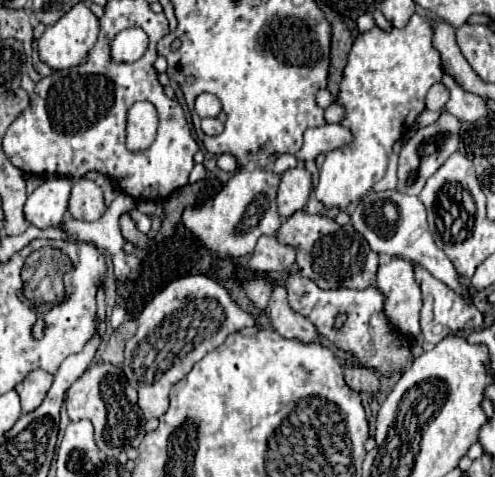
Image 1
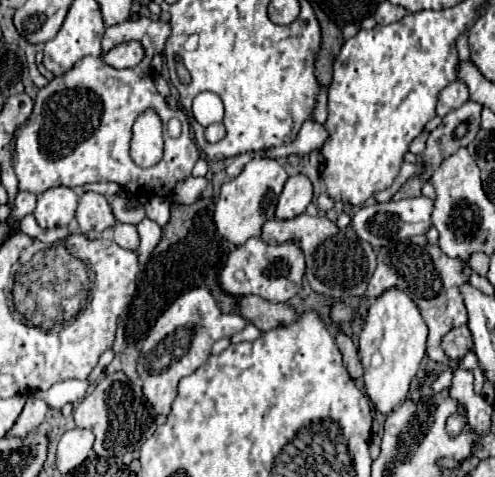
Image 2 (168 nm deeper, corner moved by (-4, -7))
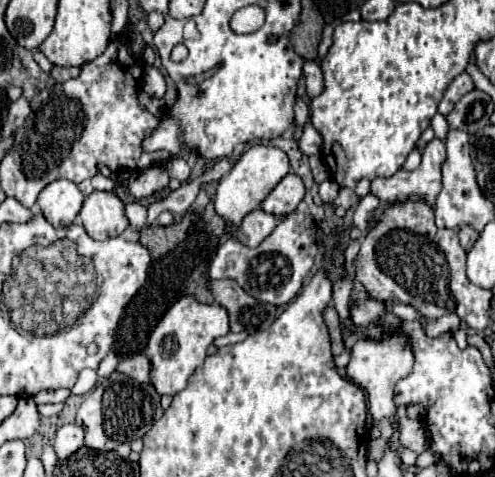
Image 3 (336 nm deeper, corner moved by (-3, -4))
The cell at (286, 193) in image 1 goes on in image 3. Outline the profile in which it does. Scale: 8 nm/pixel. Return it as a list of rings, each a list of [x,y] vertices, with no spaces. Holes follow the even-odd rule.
[[[287,173],[283,181],[263,201],[263,211],[271,215],[289,215],[297,209],[303,195],[305,195],[303,179],[295,173]]]

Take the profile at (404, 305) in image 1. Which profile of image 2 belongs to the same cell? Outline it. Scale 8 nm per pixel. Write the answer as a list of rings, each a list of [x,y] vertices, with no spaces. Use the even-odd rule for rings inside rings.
[[[394,288],[372,302],[366,326],[360,334],[358,354],[364,368],[362,380],[366,394],[370,396],[374,408],[380,414],[390,414],[398,404],[402,404],[408,398],[410,384],[416,378],[420,364],[426,356],[426,338],[428,328],[422,320],[422,314],[404,292],[398,292]]]

